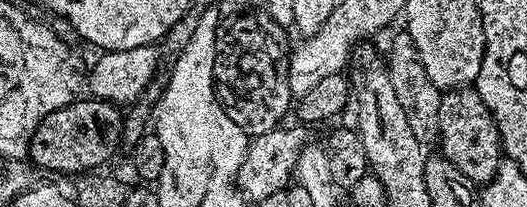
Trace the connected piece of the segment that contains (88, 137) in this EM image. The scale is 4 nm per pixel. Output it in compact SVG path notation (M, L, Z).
M95 97L87 98L77 98L62 109L50 113L31 132L26 143L26 155L37 168L88 173L91 167L100 167L107 161L108 154L121 138L122 111L115 103Z

